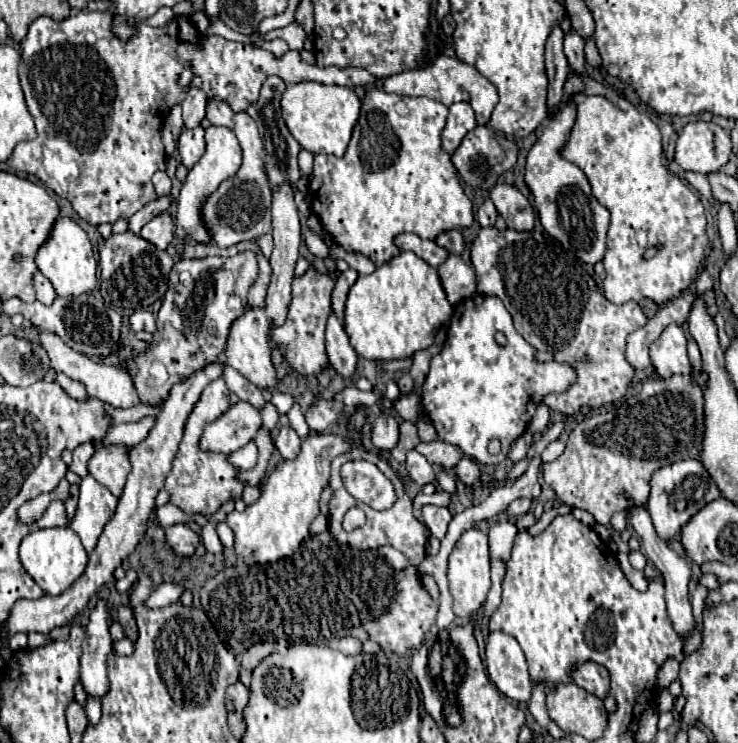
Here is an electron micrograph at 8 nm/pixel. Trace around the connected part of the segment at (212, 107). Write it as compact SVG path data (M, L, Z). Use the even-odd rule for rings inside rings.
M214 97L214 99L208 101L208 105L206 105L206 119L212 125L232 127L232 117L234 117L234 111L230 109L228 101L224 101L220 97Z

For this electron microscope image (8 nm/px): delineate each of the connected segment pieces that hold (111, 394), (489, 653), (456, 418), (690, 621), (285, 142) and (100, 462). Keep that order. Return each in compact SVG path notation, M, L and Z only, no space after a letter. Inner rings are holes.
M26 327L26 329L20 329L16 331L18 337L24 337L24 339L38 339L42 341L42 345L46 347L48 355L50 355L50 361L52 361L52 369L54 371L60 371L60 373L66 373L70 379L76 379L80 383L86 385L88 393L100 401L106 401L114 407L132 407L138 403L138 395L134 391L134 383L130 379L130 375L118 367L110 367L110 365L104 365L104 363L96 363L92 359L88 359L86 355L70 349L58 335L50 333L50 331L36 331L34 327Z
M504 631L490 633L486 643L486 665L490 679L506 697L520 703L530 701L532 683L526 659L512 635Z
M474 295L470 299L460 301L454 307L454 315L450 319L448 337L438 355L432 357L430 371L422 383L422 415L430 419L436 427L438 439L460 447L468 457L476 459L484 465L498 465L506 459L510 445L526 431L530 419L538 403L548 393L562 393L576 381L576 369L570 363L558 361L538 361L536 349L514 329L512 317L504 303L498 297ZM502 331L506 335L506 345L498 345L494 341L494 333ZM490 439L498 439L502 443L500 455L488 453Z
M630 505L628 507L628 523L632 525L634 533L638 535L642 547L644 547L644 553L646 557L656 565L656 569L662 573L664 577L664 587L666 587L666 605L668 605L668 615L670 615L670 621L672 621L672 627L674 631L680 635L680 637L688 637L694 629L694 617L692 617L692 603L688 599L688 583L690 583L690 567L686 563L684 557L676 555L660 537L658 533L654 531L654 525L652 525L652 519L648 515L648 509L646 507L638 507L638 505Z
M268 79L260 91L260 97L258 97L258 115L256 115L256 123L258 123L258 129L260 129L260 137L262 137L262 143L264 143L264 153L266 153L266 175L268 175L268 183L270 183L270 189L276 191L280 185L290 185L294 191L296 191L296 183L300 179L300 171L298 171L298 163L296 163L296 157L298 157L298 151L300 151L300 145L298 141L290 135L284 119L282 119L282 109L280 109L280 97L282 97L282 91L284 91L284 83L282 79Z
M110 445L94 451L94 455L88 459L88 473L114 497L120 497L126 477L130 473L126 449L126 445Z

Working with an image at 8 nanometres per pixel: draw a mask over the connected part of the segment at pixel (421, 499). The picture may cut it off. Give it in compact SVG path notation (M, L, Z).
M422 491L414 497L414 503L418 505L440 505L448 507L448 493L444 491L435 492L434 495L424 495Z

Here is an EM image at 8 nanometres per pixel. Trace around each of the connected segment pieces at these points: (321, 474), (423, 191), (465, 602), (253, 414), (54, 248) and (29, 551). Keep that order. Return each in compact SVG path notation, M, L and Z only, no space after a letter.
M322 433L308 435L302 443L302 451L294 461L280 461L268 475L260 499L246 507L244 513L232 511L226 523L234 531L234 553L244 565L266 565L278 559L292 557L306 535L310 535L310 523L320 513L318 499L324 485L330 479L330 461L346 453L352 445L342 435Z
M374 87L362 97L360 117L346 153L342 157L314 155L314 173L308 185L310 203L322 225L342 249L362 253L380 267L400 253L394 245L394 237L400 233L416 233L422 239L436 239L442 231L472 225L472 203L456 179L450 155L442 151L440 133L446 125L446 115L448 105L438 99L394 95Z
M472 527L462 533L448 559L448 581L454 597L454 613L458 617L472 617L482 607L490 589L490 553L488 535L484 531Z
M238 401L220 419L206 425L200 447L204 451L222 451L226 455L234 453L254 439L260 425L260 411L248 401Z
M60 215L54 221L48 239L40 245L40 249L36 253L36 265L38 265L40 273L54 285L56 293L62 295L62 297L88 293L98 283L92 243L90 243L86 231L74 219L70 219L66 215Z
M52 527L52 529L38 529L28 533L20 543L20 561L28 575L38 583L38 587L48 595L60 595L66 591L86 569L88 553L82 547L76 531L70 527Z

